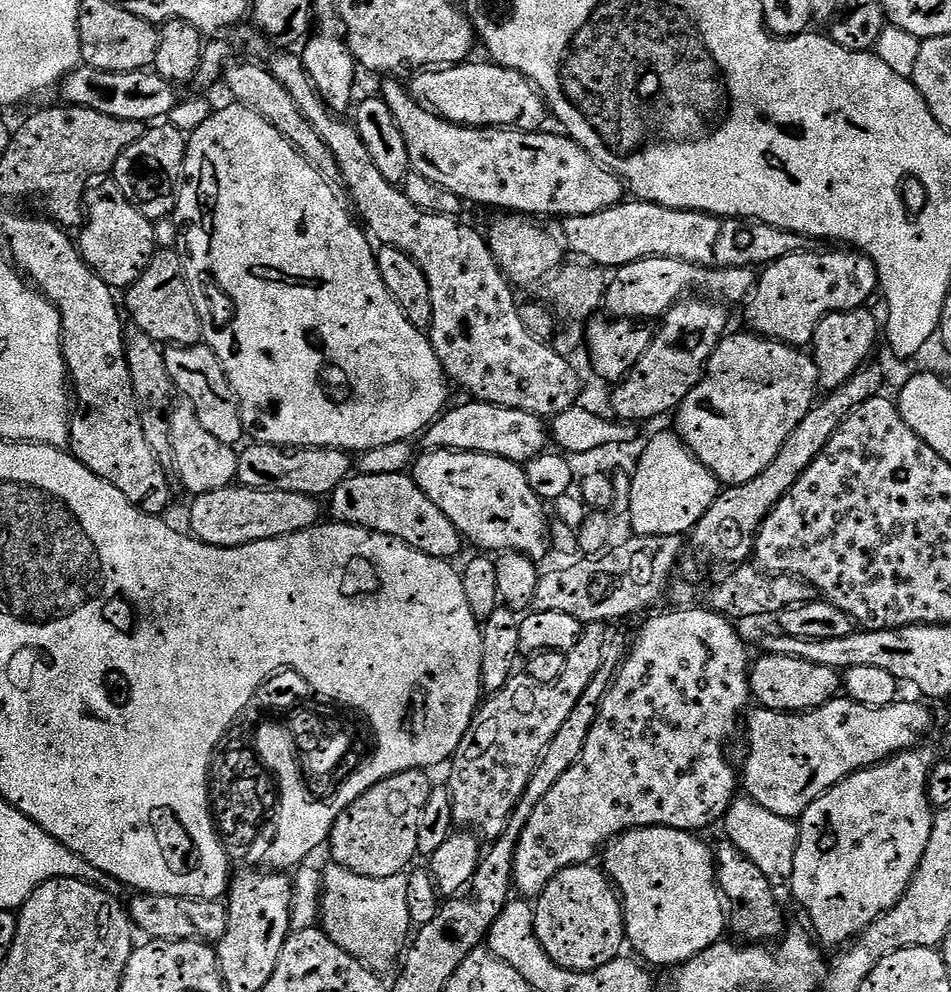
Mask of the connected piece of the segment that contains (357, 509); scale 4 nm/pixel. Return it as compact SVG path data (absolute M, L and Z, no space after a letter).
M376 472L373 476L349 475L344 483L339 484L330 494L332 512L337 521L353 524L378 534L390 534L410 546L414 550L422 550L422 554L430 554L439 560L455 561L455 556L463 548L466 541L460 531L422 494L411 475L403 472Z

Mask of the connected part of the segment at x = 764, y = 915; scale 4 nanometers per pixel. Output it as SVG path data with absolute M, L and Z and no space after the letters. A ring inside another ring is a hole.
M729 846L718 852L720 865L720 884L726 895L727 903L736 911L736 917L731 917L730 924L736 927L740 936L745 936L748 942L772 942L775 936L783 937L784 908L776 897L776 888L770 877L749 856L745 856L739 848Z

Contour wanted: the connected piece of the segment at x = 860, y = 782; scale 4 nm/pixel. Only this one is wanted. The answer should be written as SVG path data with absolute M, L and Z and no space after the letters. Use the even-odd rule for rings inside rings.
M909 750L901 752L891 760L882 764L873 765L871 768L862 768L858 772L852 773L840 784L835 784L829 792L825 792L808 807L806 821L812 828L816 828L816 865L812 868L812 889L808 892L808 912L812 915L812 924L816 927L815 935L821 941L825 940L828 944L840 944L843 940L848 940L851 936L859 937L868 932L870 928L882 916L886 916L901 897L908 892L909 885L916 877L916 871L920 869L920 864L924 861L924 855L930 842L932 833L932 822L934 819L934 808L930 803L930 777L934 771L932 756L924 750Z

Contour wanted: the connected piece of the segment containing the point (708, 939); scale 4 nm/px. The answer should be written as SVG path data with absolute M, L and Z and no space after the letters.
M638 828L609 847L613 847L608 852L612 861L609 862L608 868L606 867L606 872L622 895L630 944L641 952L639 955L649 965L685 964L725 939L726 904L718 887L718 868L714 863L714 852L711 852L700 838L699 835L677 828Z

